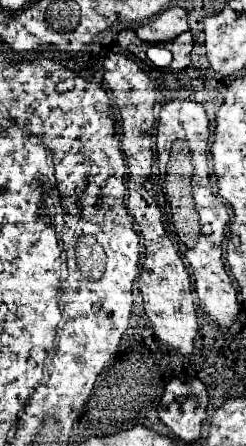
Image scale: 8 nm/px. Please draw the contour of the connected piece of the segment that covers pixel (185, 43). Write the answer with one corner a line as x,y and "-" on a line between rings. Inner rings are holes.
185,32
185,34
177,36
171,42
165,42
165,46
173,54
173,62
167,68
167,72
181,72
181,70
185,70
191,64
191,50
193,50
191,32

